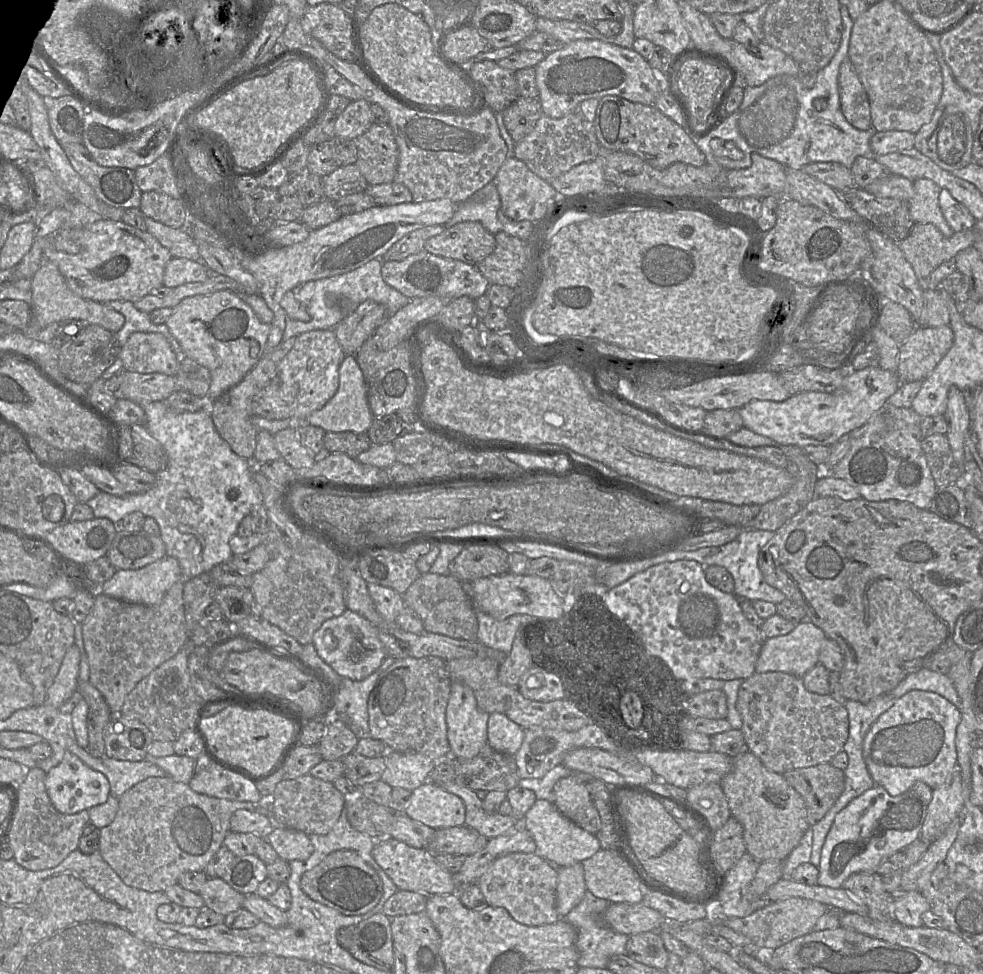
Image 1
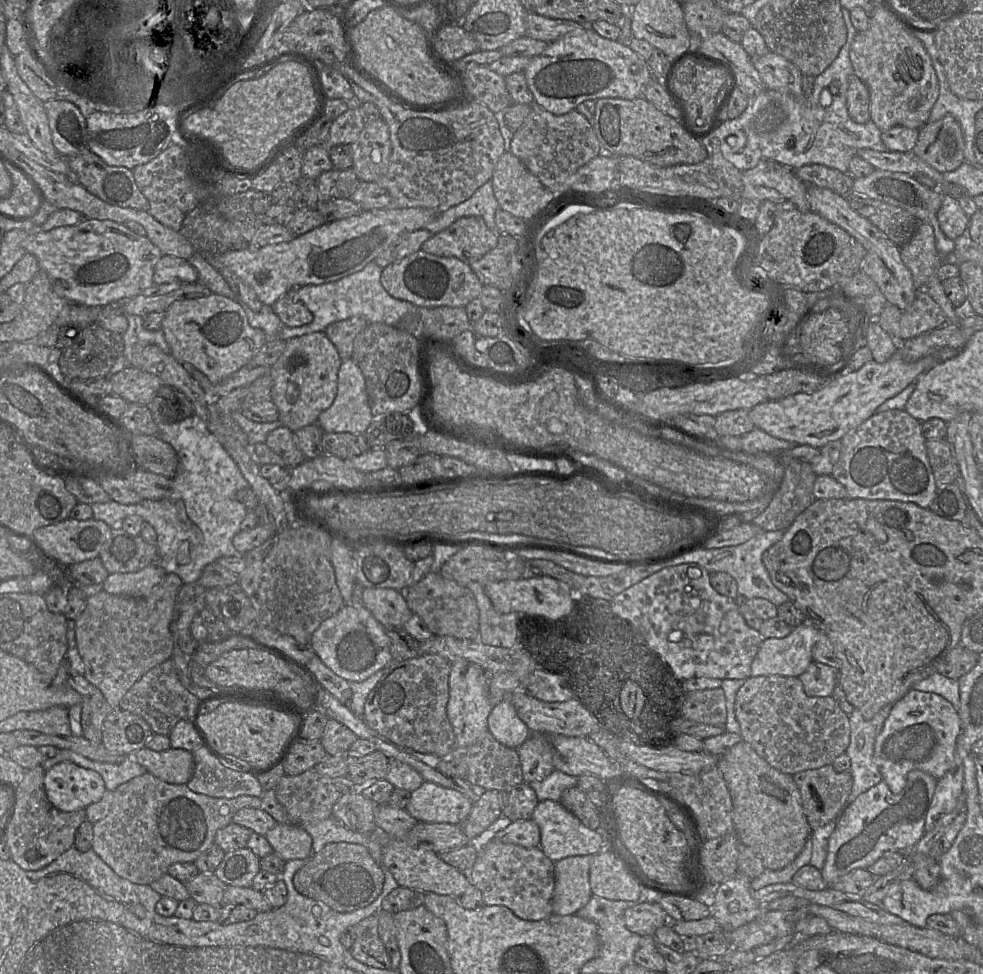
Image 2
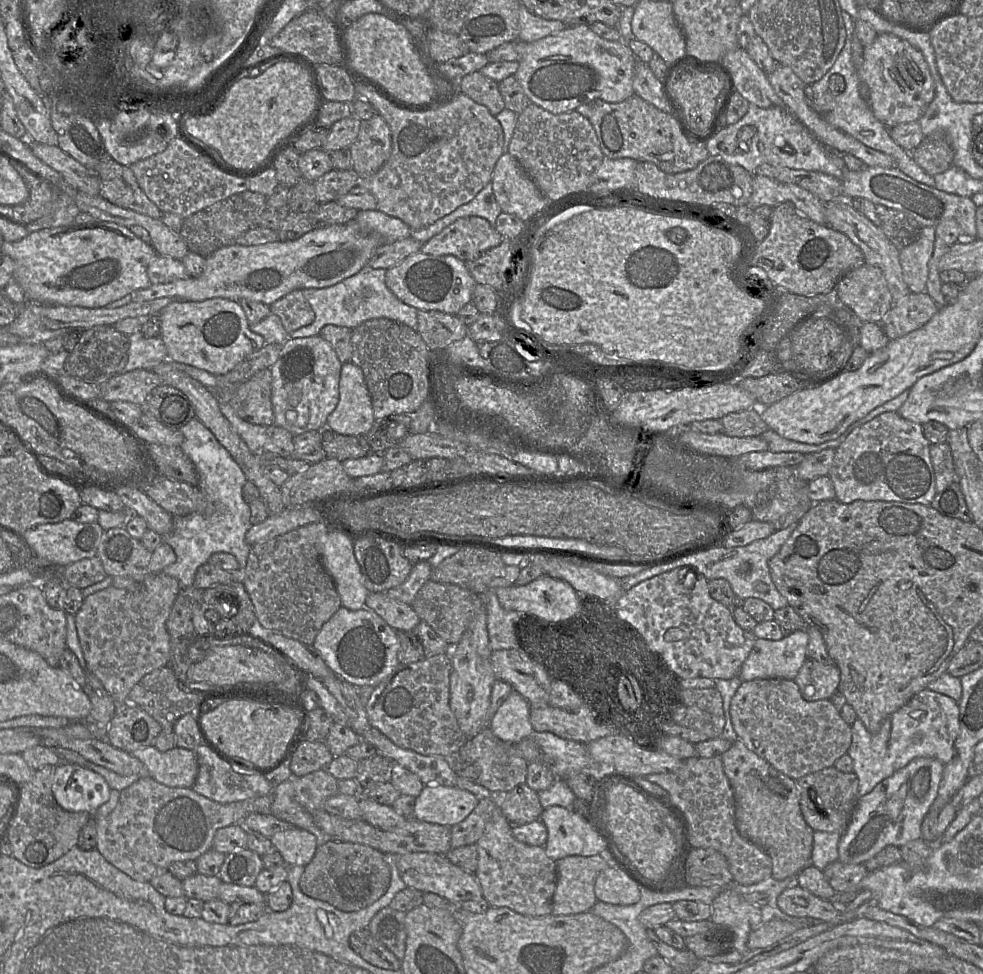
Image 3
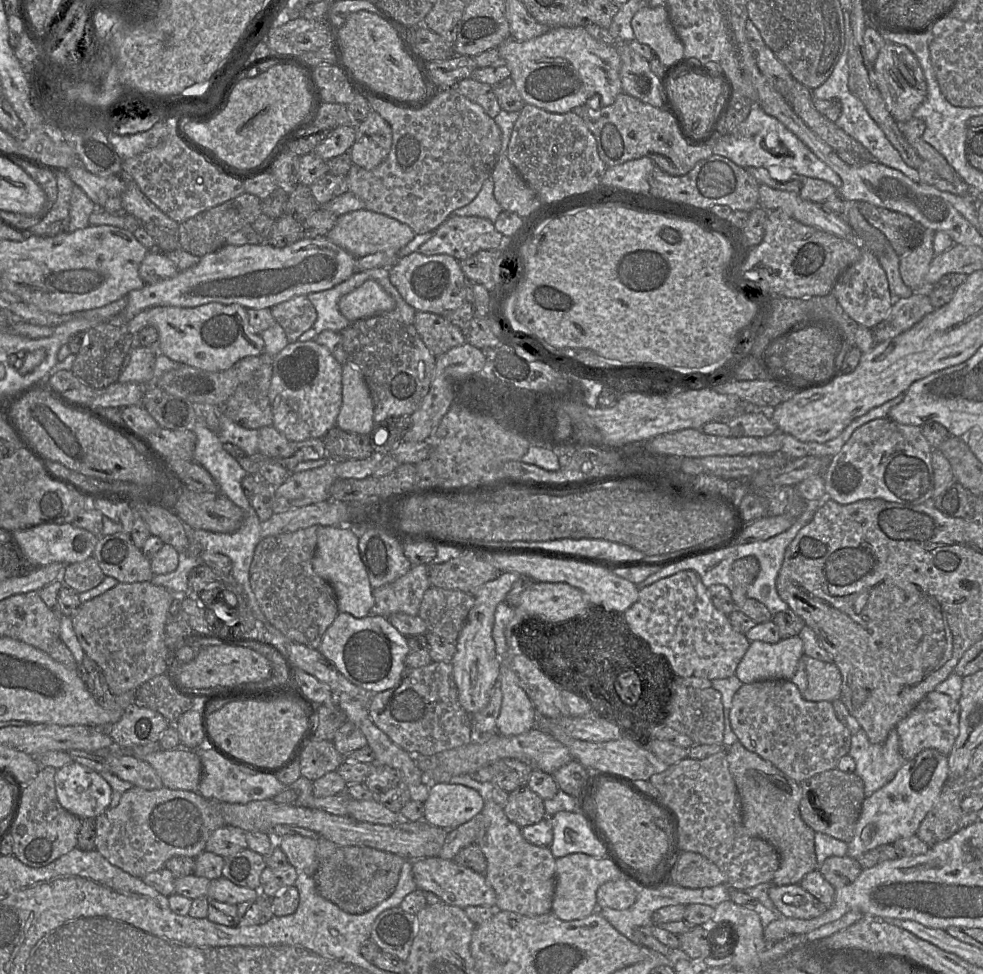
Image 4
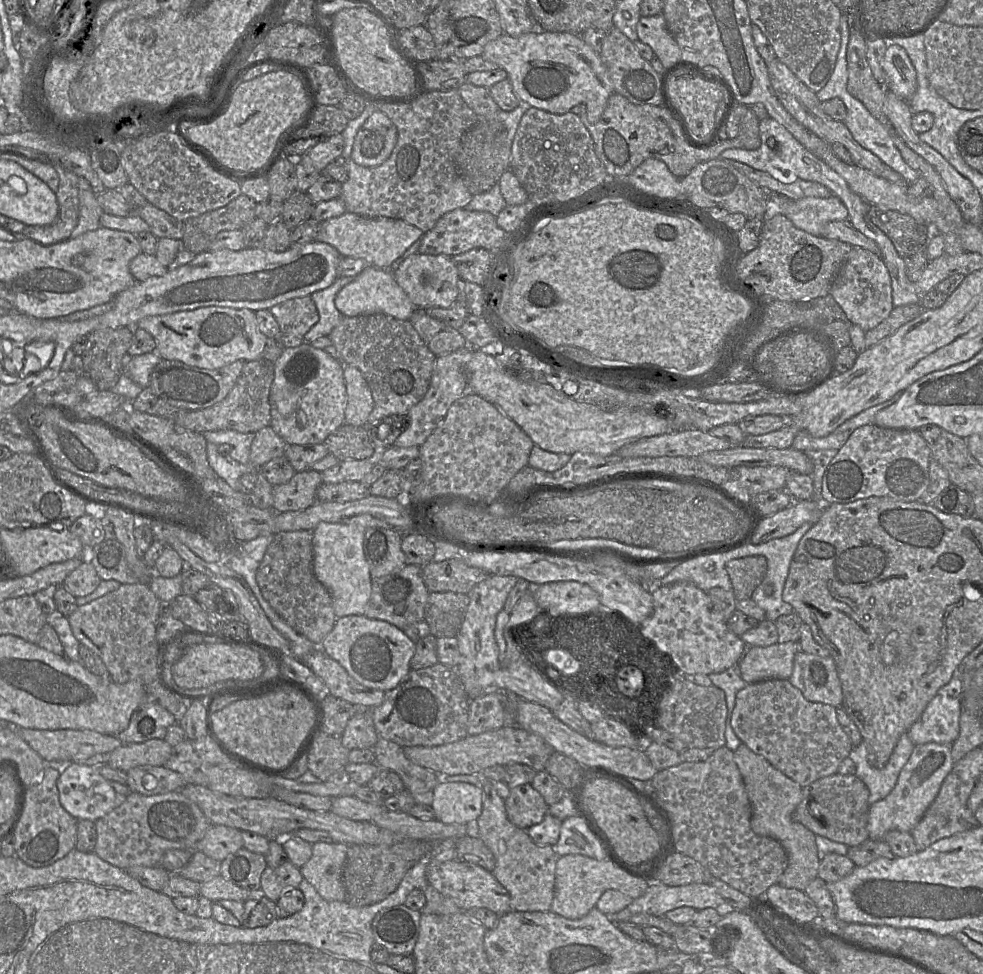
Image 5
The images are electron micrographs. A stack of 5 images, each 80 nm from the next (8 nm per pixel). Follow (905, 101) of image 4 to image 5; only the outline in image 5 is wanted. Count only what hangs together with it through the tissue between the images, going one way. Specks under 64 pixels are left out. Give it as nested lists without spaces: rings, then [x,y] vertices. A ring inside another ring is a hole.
[[[901,46],[887,48],[883,70],[886,89],[909,103],[917,89],[917,76],[907,52]]]

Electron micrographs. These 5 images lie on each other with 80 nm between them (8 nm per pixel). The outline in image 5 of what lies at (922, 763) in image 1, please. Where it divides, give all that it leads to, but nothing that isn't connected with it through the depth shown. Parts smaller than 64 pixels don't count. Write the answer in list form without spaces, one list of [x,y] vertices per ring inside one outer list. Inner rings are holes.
[[[937,694],[907,735],[915,746],[930,742],[951,745],[959,736],[960,715],[960,698]]]

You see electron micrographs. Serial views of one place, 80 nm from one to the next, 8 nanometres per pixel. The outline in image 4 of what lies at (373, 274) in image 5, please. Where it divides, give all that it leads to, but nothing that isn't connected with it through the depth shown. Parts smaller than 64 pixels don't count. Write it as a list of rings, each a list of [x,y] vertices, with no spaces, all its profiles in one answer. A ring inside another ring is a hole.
[[[366,280],[338,302],[339,311],[351,322],[373,316],[377,312],[390,311],[394,307],[394,299],[375,280]]]

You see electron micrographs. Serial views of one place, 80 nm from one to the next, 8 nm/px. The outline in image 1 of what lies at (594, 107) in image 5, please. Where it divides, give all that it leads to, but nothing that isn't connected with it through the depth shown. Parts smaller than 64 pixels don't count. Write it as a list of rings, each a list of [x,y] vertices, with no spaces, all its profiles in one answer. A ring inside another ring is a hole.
[[[594,39],[575,40],[565,44],[561,49],[546,54],[534,68],[542,114],[554,119],[576,111],[584,100],[601,99],[604,96],[619,96],[633,103],[654,105],[657,94],[663,89],[662,78],[652,69],[648,60],[639,53],[633,49]]]

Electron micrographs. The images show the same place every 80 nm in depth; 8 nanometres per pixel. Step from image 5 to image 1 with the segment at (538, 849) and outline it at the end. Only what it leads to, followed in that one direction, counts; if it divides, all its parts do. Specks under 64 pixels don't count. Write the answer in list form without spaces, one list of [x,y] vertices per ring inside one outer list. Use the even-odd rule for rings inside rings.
[[[515,852],[504,855],[491,864],[477,884],[487,905],[505,908],[518,923],[541,926],[561,919],[556,910],[558,873],[538,854]]]

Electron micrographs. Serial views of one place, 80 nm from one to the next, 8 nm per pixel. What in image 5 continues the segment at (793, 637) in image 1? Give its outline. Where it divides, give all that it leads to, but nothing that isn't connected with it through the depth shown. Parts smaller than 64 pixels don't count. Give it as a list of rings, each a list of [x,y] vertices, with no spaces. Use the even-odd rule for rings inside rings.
[[[776,642],[770,646],[747,647],[737,663],[746,683],[768,679],[788,679],[793,671],[794,656],[801,651],[798,642]]]

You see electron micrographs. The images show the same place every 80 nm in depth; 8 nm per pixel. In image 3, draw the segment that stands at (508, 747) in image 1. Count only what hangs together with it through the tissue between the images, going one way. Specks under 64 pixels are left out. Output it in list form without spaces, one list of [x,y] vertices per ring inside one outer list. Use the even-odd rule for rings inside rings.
[[[512,691],[489,720],[492,733],[507,743],[518,743],[534,731],[530,722],[530,704]]]

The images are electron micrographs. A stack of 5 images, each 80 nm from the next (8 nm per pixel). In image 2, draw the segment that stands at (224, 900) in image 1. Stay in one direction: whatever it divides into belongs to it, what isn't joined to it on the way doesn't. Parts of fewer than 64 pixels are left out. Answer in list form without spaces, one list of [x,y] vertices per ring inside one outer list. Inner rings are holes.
[[[199,873],[191,881],[183,883],[190,898],[198,904],[224,905],[227,885],[216,874]]]

